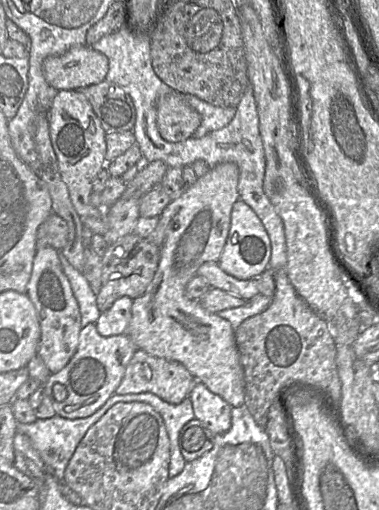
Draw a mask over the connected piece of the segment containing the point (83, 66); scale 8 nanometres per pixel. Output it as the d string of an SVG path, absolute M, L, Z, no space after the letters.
M74 46L59 56L49 56L42 64L49 85L59 90L79 90L105 80L109 69L106 55L92 47Z

